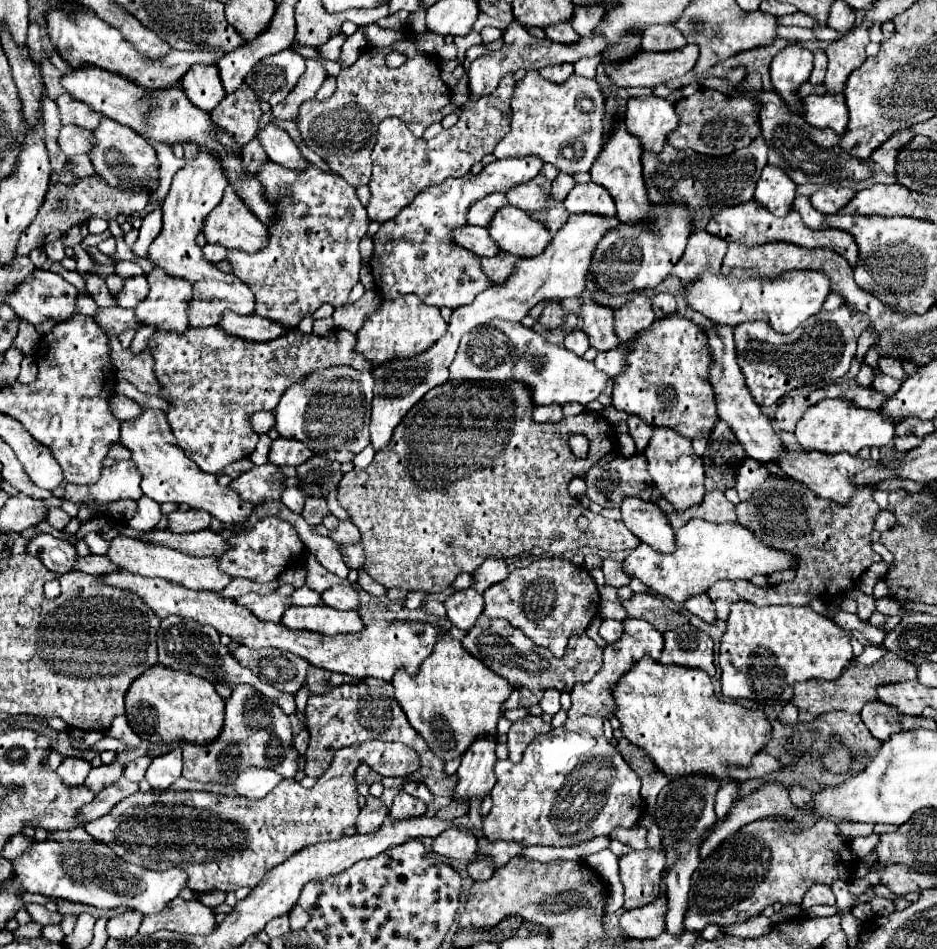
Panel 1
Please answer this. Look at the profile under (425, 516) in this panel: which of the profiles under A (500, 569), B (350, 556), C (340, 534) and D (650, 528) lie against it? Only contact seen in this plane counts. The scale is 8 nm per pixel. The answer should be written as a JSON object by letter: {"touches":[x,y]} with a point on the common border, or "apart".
{"A":{"touches":[487,558]},"B":{"touches":[364,554]},"C":{"touches":[357,527]},"D":{"touches":[630,531]}}

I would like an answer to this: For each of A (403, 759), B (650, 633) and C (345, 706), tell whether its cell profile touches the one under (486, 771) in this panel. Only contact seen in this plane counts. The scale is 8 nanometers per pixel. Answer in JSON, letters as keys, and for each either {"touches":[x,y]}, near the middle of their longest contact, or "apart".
{"A":"apart","B":{"touches":[494,776]},"C":{"touches":[456,785]}}

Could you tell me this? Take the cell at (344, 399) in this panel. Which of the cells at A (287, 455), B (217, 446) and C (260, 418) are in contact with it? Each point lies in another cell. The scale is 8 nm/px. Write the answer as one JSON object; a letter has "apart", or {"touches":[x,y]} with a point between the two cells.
{"A":{"touches":[299,441]},"B":{"touches":[318,370]},"C":{"touches":[274,418]}}

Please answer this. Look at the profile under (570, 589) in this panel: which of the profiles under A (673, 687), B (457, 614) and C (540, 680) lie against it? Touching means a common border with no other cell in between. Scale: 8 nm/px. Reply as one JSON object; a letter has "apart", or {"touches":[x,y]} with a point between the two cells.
{"A":"apart","B":{"touches":[483,603]},"C":{"touches":[530,638]}}

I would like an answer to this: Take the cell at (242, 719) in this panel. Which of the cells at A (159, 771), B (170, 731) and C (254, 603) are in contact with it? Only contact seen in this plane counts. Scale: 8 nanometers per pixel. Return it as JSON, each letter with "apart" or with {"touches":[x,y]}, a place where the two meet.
{"A":{"touches":[181,760]},"B":{"touches":[218,733]},"C":"apart"}

